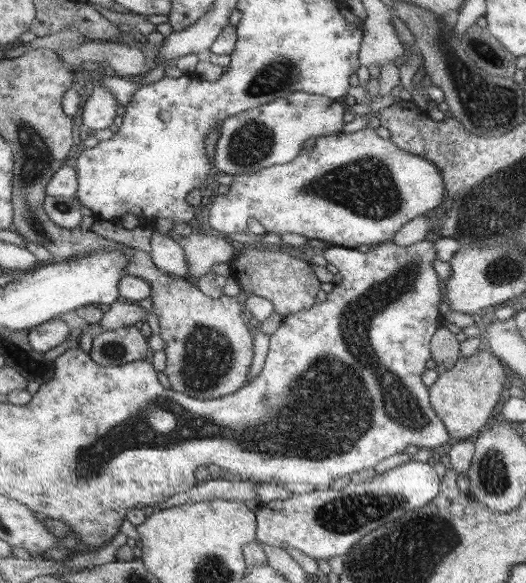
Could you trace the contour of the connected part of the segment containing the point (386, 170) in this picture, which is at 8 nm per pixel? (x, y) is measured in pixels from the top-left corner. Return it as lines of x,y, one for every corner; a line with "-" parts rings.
373,128
351,133
338,131
328,136
316,137
309,148
301,148
290,162
275,164
250,174
233,175
226,193
208,198
211,206
207,220
210,228
225,235
246,233
246,222
248,218
252,218
265,232
277,235
290,232
300,234
314,244
331,243
355,249
360,244
375,246
390,241
405,222
438,207
443,196
442,176
431,161
394,146
390,139
378,138

